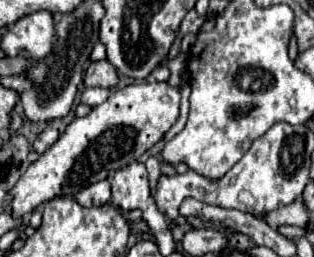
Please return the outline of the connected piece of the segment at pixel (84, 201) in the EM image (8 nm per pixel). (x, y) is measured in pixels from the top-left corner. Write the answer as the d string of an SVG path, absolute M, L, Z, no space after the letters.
M100 180L96 184L86 186L82 192L78 192L76 200L82 206L102 206L102 204L110 202L110 182Z

